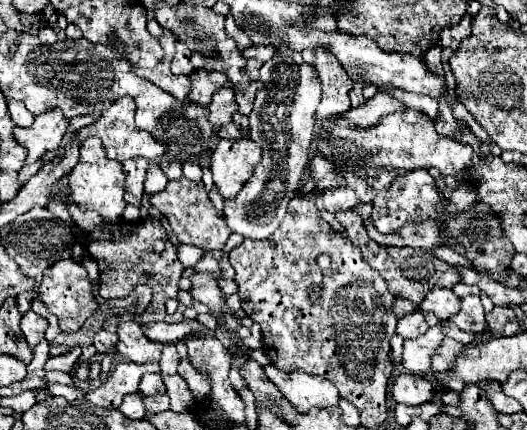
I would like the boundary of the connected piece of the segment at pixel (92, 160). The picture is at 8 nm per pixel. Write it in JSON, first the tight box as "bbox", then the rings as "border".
{"bbox":[69,137,127,223],"border":[[[87,137],[83,141],[79,163],[69,173],[69,187],[71,187],[71,199],[73,199],[73,203],[79,209],[83,209],[83,211],[93,209],[103,219],[107,219],[109,223],[117,223],[121,219],[121,213],[123,213],[123,209],[127,205],[123,201],[125,175],[123,175],[121,163],[107,157],[107,153],[105,153],[103,143],[99,141],[99,137]]]}

